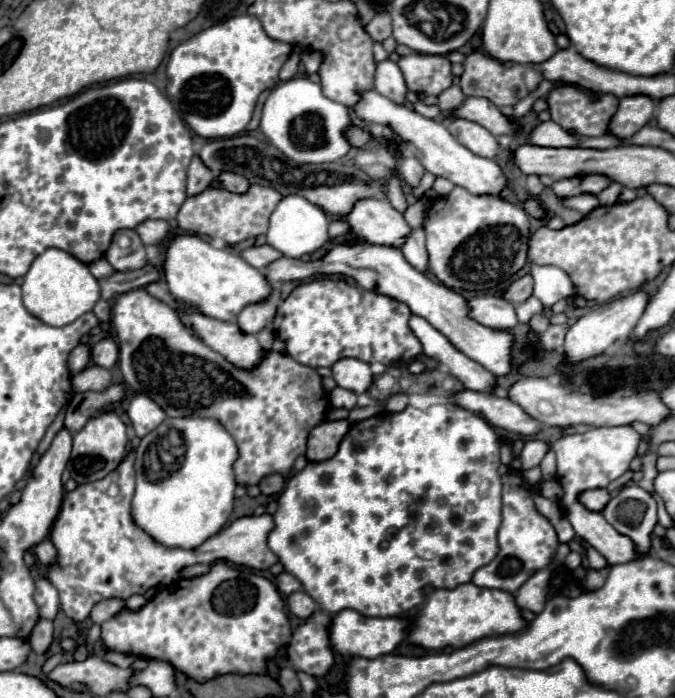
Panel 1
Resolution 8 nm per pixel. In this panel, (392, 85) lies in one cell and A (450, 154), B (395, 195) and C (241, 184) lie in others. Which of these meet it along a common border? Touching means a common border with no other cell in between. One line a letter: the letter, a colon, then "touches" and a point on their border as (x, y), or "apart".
A: touches (388, 98)
B: apart
C: apart

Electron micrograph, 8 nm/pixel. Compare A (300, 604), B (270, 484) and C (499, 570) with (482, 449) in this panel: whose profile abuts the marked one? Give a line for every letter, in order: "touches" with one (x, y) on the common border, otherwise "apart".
A: touches (310, 596)
B: touches (283, 488)
C: touches (497, 532)

